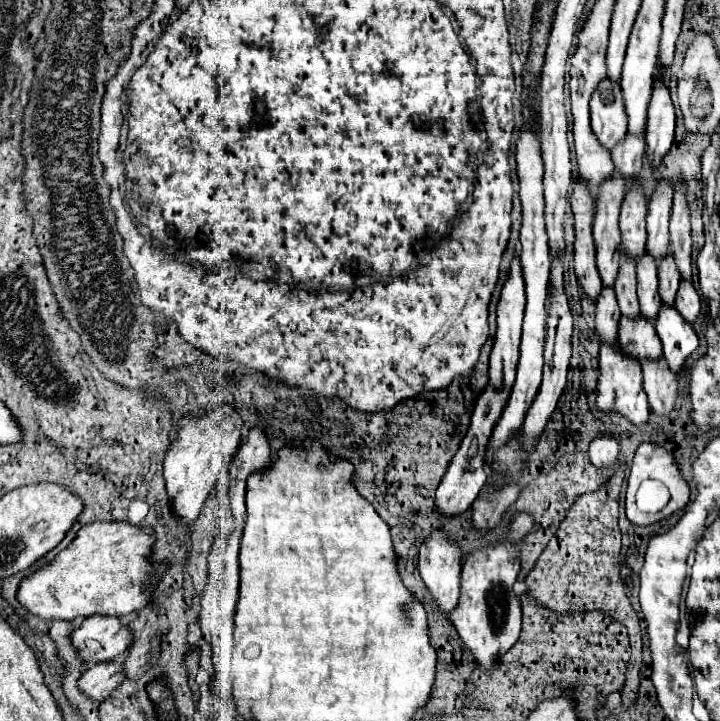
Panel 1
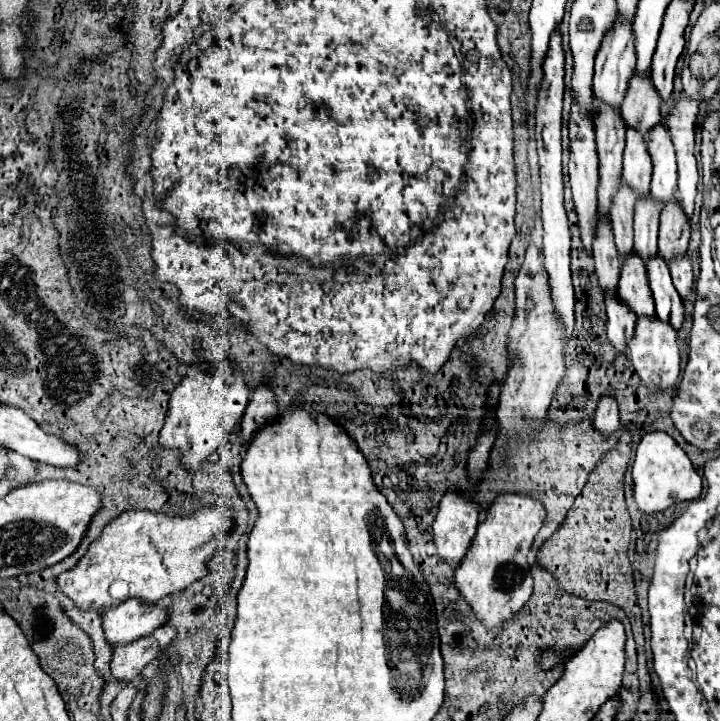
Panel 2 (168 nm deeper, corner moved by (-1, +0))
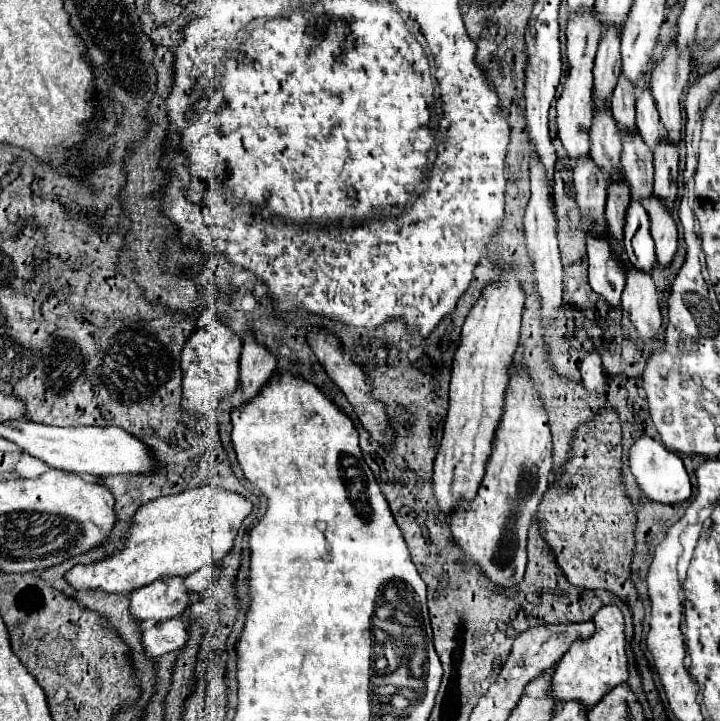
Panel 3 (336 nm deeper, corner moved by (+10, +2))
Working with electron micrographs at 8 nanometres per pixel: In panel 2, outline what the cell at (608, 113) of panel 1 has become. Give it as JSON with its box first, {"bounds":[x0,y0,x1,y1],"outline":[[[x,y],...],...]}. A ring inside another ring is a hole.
{"bounds":[592,18,636,106],"outline":[[[616,18],[612,30],[608,30],[608,38],[604,38],[596,54],[596,74],[592,84],[594,96],[610,106],[620,106],[634,68],[636,52],[632,46],[632,22],[620,26],[620,18]]]}

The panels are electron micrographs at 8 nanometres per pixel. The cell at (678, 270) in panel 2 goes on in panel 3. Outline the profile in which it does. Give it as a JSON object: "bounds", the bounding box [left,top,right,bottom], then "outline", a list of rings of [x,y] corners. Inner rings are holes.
{"bounds":[643,196,677,268],"outline":[[[655,196],[649,198],[649,204],[643,204],[651,218],[651,232],[655,240],[657,262],[661,268],[669,268],[675,252],[677,252],[677,226],[671,218],[671,212],[663,208]]]}

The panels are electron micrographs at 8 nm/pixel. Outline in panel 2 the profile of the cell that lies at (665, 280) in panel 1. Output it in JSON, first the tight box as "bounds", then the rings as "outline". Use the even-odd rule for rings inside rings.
{"bounds":[658,198,690,262],"outline":[[[676,198],[664,206],[660,214],[660,238],[658,248],[660,256],[670,262],[674,256],[686,254],[690,240],[690,220],[684,218],[684,210],[680,210],[680,202]]]}

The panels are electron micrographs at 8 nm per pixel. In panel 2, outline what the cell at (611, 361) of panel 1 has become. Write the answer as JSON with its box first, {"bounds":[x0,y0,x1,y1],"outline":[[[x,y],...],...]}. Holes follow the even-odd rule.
{"bounds":[606,298,636,352],"outline":[[[616,298],[606,300],[606,312],[608,312],[608,322],[606,322],[608,340],[618,352],[624,352],[628,342],[632,340],[636,314],[632,314],[632,310],[624,310],[624,306],[616,302]]]}

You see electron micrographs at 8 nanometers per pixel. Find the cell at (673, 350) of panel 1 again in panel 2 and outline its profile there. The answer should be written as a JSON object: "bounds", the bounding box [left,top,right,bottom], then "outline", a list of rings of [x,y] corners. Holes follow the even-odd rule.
{"bounds":[646,254,684,330],"outline":[[[656,254],[656,258],[652,258],[652,262],[648,262],[646,272],[648,272],[650,288],[654,294],[654,302],[656,302],[656,316],[660,320],[668,322],[672,328],[680,330],[682,320],[684,320],[684,304],[672,284],[668,264],[664,262],[664,258],[660,258]]]}

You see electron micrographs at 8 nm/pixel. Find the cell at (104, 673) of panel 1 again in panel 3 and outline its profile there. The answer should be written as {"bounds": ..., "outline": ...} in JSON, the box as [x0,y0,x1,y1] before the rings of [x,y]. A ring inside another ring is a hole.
{"bounds":[141,618,187,658],"outline":[[[181,618],[147,624],[141,630],[141,644],[147,658],[159,658],[167,652],[175,652],[187,640],[187,624]]]}

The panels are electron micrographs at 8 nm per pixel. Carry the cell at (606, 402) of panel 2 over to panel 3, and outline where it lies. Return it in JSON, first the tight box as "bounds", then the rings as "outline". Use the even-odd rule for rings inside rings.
{"bounds":[581,352,607,392],"outline":[[[591,352],[583,364],[581,364],[581,378],[583,378],[583,386],[587,392],[603,392],[607,380],[603,374],[603,366],[601,366],[601,358],[597,352]]]}

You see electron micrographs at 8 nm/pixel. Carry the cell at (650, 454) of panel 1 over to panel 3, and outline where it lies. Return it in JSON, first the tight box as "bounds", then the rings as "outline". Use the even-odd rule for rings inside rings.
{"bounds":[629,436,691,504],"outline":[[[641,436],[631,448],[629,448],[629,468],[631,474],[637,480],[637,486],[645,494],[647,500],[659,502],[659,504],[673,504],[673,502],[683,502],[691,496],[691,482],[685,472],[685,466],[681,458],[665,448],[659,440],[653,440],[651,436]]]}

